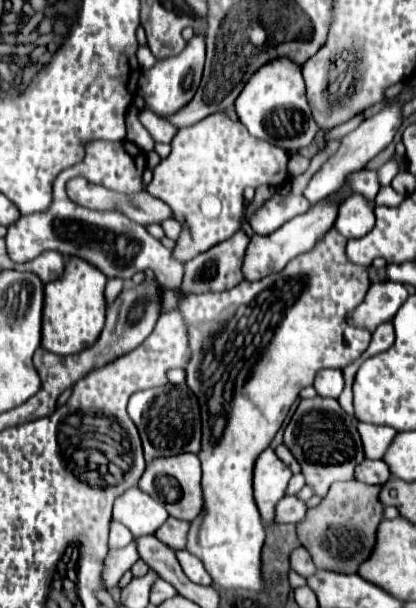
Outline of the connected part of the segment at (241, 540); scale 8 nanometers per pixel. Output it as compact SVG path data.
M331 228L329 236L325 236L325 240L321 240L321 244L317 244L317 248L313 248L313 252L305 252L305 254L293 258L281 272L269 274L269 276L265 276L261 280L253 280L253 282L243 280L241 284L237 284L235 288L225 290L225 292L187 296L185 300L181 300L179 312L185 316L185 322L189 324L191 348L193 348L193 356L191 356L187 368L185 368L187 384L195 392L195 396L201 404L201 418L203 418L203 440L201 440L203 446L201 446L201 452L199 452L199 460L201 460L201 466L203 466L201 484L205 486L205 512L201 516L197 516L197 520L191 522L187 550L203 560L207 572L213 578L213 584L219 586L219 588L241 588L241 590L251 590L251 592L263 592L265 590L263 572L261 572L261 554L263 554L261 550L263 550L263 544L265 544L265 528L263 528L261 514L259 514L255 498L253 498L253 468L255 468L255 462L257 462L259 454L269 446L269 442L273 440L277 430L281 428L281 424L283 424L291 404L297 400L299 392L307 386L313 386L315 374L323 368L343 370L345 366L353 364L367 350L367 346L371 342L371 332L369 330L357 328L357 326L347 322L347 316L363 302L371 282L369 282L369 276L367 276L367 268L349 264L349 260L345 256L345 244L347 244L347 238L341 236L335 228Z

